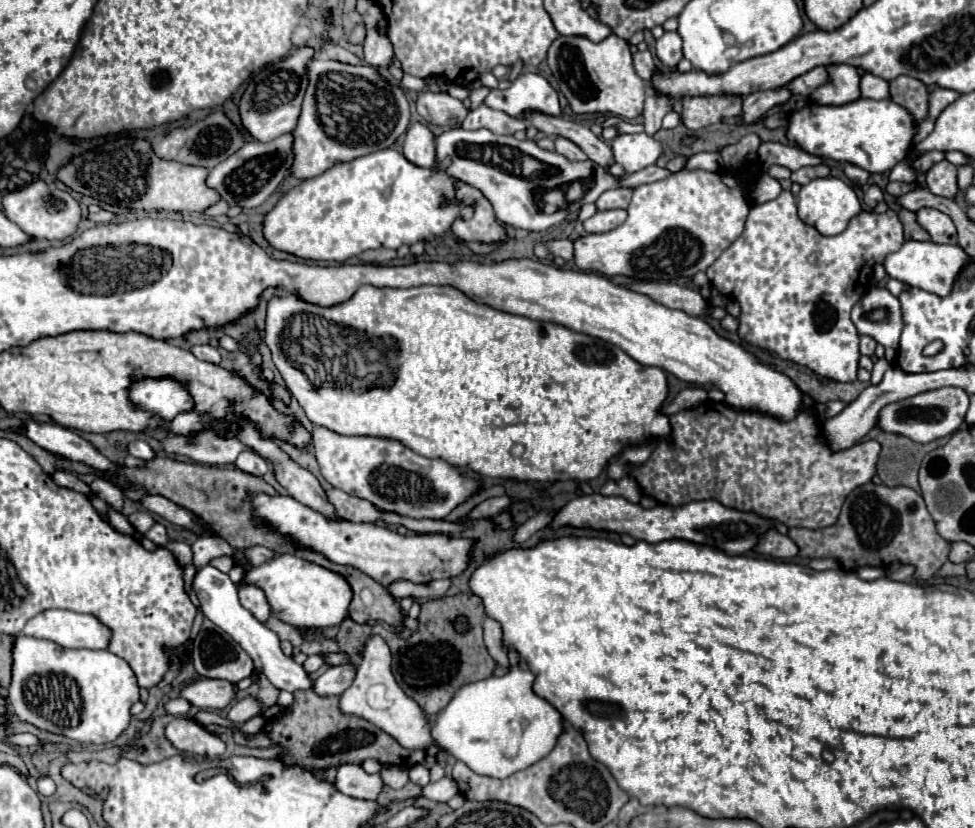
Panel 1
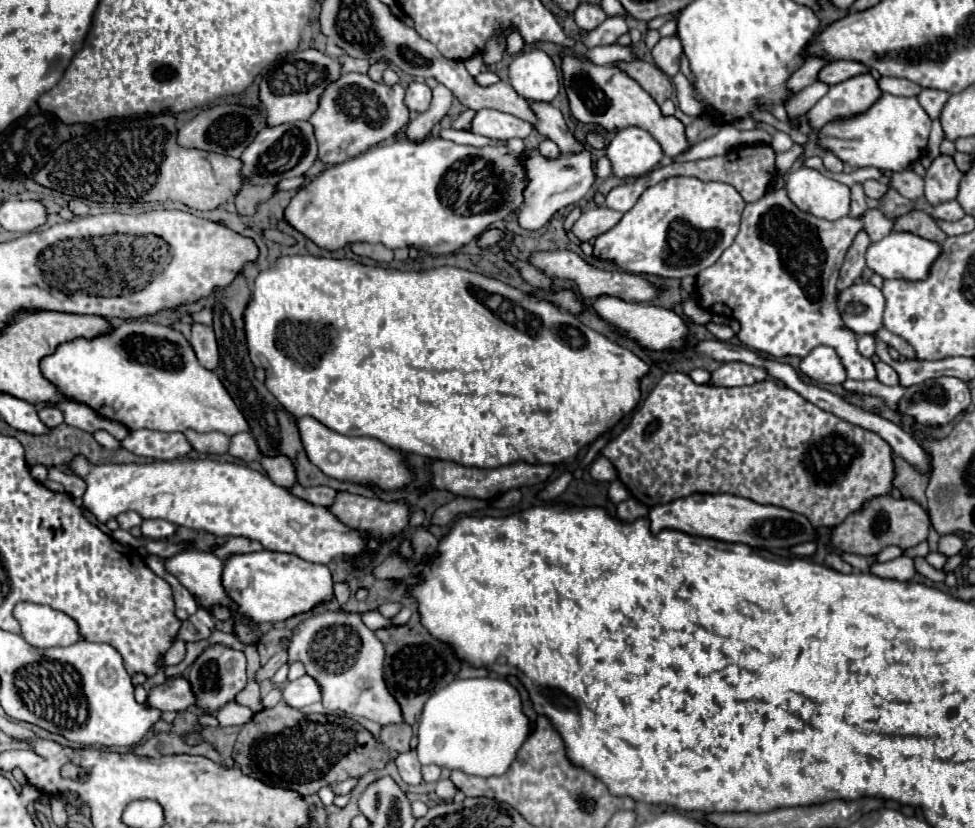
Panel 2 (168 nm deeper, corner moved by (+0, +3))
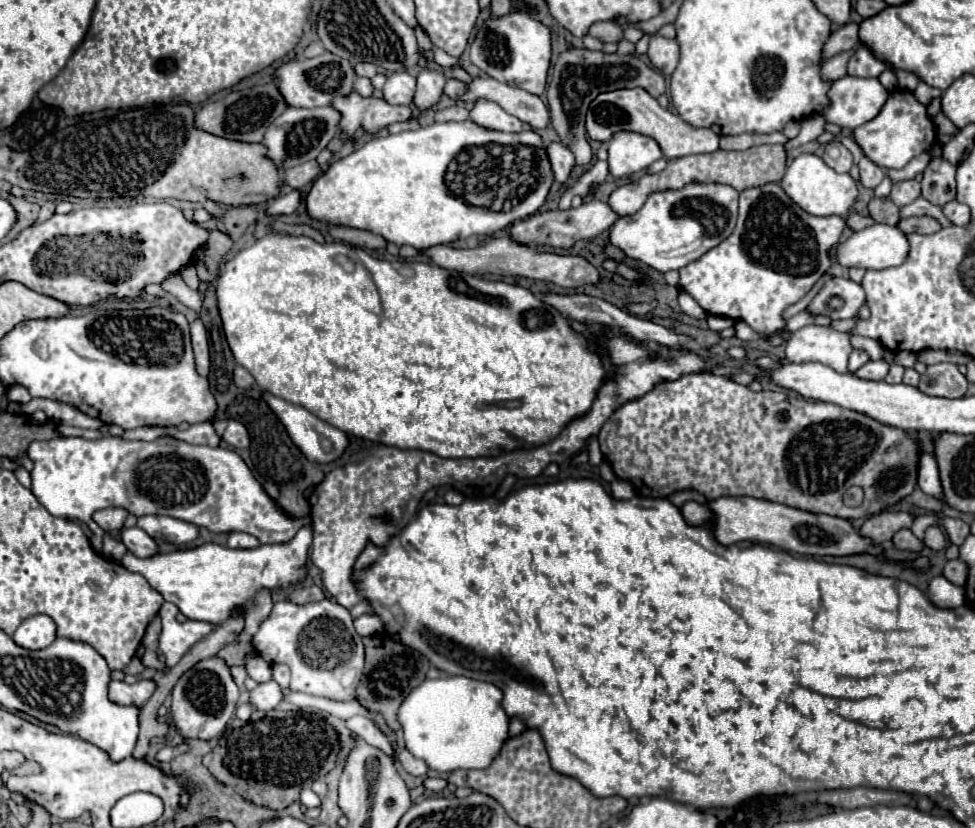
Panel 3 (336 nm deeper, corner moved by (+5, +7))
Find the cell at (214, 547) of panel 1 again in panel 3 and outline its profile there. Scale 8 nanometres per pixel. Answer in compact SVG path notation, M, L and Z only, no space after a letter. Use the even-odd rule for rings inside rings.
M230 533L228 538L228 547L232 549L254 549L258 545L260 541L248 533Z

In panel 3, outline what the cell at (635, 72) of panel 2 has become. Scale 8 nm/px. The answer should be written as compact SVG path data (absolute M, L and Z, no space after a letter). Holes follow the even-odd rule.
M568 49L558 57L546 95L548 95L552 125L560 135L562 143L574 153L578 165L588 165L592 161L592 149L586 141L586 127L584 127L584 115L588 103L606 89L630 89L630 87L642 87L652 97L658 97L666 91L666 81L662 73L648 67L638 55Z

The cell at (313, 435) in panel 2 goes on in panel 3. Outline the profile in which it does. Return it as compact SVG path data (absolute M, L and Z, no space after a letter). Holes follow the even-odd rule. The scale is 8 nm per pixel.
M264 393L264 399L266 403L270 405L270 409L274 409L274 413L278 415L278 419L282 421L282 425L286 427L290 439L294 441L294 445L298 445L298 449L304 453L304 457L310 461L310 463L318 463L318 465L324 465L324 463L332 463L336 459L342 457L342 453L346 451L346 447L350 445L348 437L344 431L328 425L326 421L314 417L308 409L300 407L300 405L292 405L280 397L274 397L270 393Z

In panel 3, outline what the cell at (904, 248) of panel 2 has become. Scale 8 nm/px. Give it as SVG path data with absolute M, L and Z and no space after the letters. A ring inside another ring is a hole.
M874 223L858 233L852 233L838 245L838 261L844 267L890 269L906 261L910 241L898 227Z

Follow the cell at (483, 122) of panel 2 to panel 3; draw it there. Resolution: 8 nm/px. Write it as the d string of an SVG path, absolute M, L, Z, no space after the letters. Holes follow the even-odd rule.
M478 99L474 103L474 107L470 109L470 119L484 129L512 131L512 133L522 131L522 121L518 121L514 115L506 113L498 103L488 99Z

